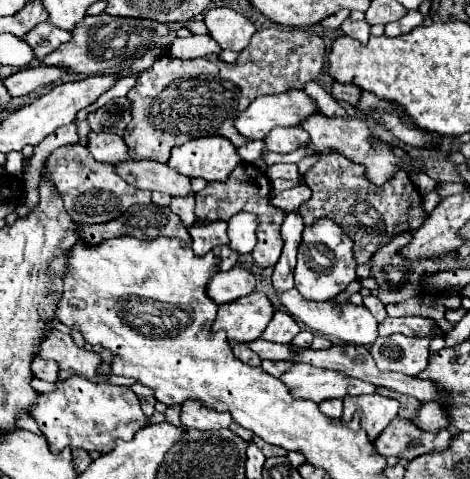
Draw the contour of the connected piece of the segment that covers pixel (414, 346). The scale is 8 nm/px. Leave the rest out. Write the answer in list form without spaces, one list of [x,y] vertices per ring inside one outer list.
[[[390,334],[386,338],[378,338],[372,344],[370,352],[380,370],[416,376],[428,366],[428,348],[428,338],[408,338],[404,334]]]

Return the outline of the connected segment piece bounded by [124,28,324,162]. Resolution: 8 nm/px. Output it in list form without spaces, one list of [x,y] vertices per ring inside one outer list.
[[[264,28],[252,36],[248,50],[240,52],[234,64],[226,64],[208,54],[194,60],[160,56],[154,66],[144,70],[136,86],[128,92],[132,98],[132,122],[124,132],[124,142],[134,160],[168,162],[170,150],[198,136],[224,136],[234,146],[250,140],[234,128],[234,118],[258,96],[278,94],[292,88],[302,90],[306,82],[316,80],[324,64],[324,42],[312,30]]]

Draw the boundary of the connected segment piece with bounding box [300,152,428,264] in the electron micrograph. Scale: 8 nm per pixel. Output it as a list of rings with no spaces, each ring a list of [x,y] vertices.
[[[330,152],[304,174],[304,182],[312,190],[312,198],[300,206],[304,226],[312,226],[318,218],[336,222],[352,238],[358,264],[366,264],[378,248],[386,246],[402,232],[414,232],[428,218],[422,206],[422,196],[406,172],[398,172],[394,180],[384,186],[372,186],[372,182],[364,178],[364,166]]]

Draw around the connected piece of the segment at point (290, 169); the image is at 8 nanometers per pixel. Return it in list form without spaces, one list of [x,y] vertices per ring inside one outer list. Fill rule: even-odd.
[[[274,164],[274,166],[268,166],[266,174],[268,174],[272,180],[274,180],[274,178],[290,178],[290,180],[298,180],[298,178],[300,178],[296,164]]]

